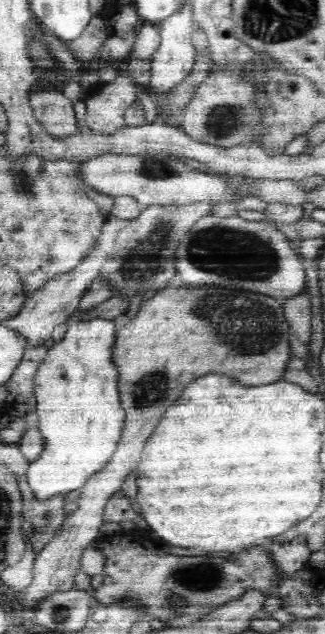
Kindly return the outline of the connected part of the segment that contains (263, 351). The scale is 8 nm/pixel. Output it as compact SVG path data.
M187 286L187 288L165 287L152 298L139 305L135 318L116 332L112 345L112 363L119 372L119 396L125 410L124 425L115 452L103 470L92 474L87 482L74 495L77 508L65 517L59 532L40 550L36 556L32 581L25 588L23 604L36 607L36 604L48 594L65 592L74 588L75 576L81 571L81 556L87 546L97 541L99 528L103 526L104 510L109 498L119 492L125 478L137 468L141 450L163 418L165 410L177 400L185 386L205 374L227 374L237 384L243 386L261 386L271 384L282 378L289 359L289 324L285 319L282 301L265 294L253 294L245 290L227 290L223 286Z

